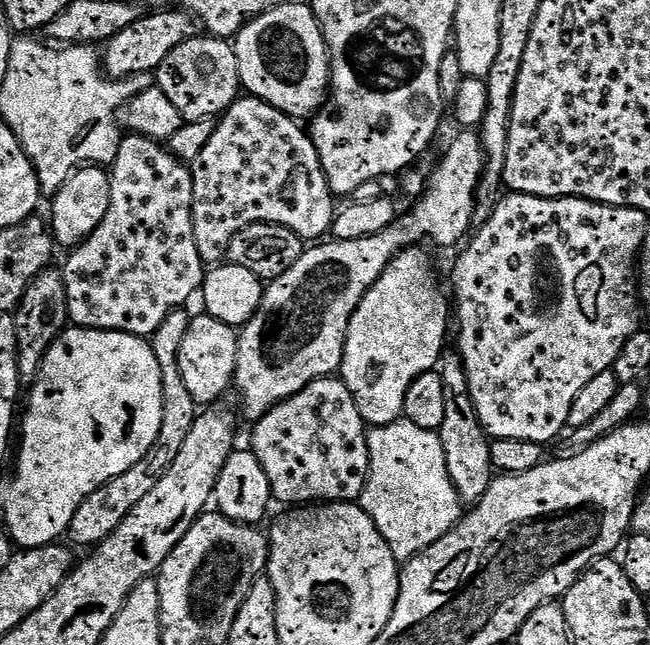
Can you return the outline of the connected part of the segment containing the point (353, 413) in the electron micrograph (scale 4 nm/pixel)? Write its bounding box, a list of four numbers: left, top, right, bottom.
[250,375,368,506]

